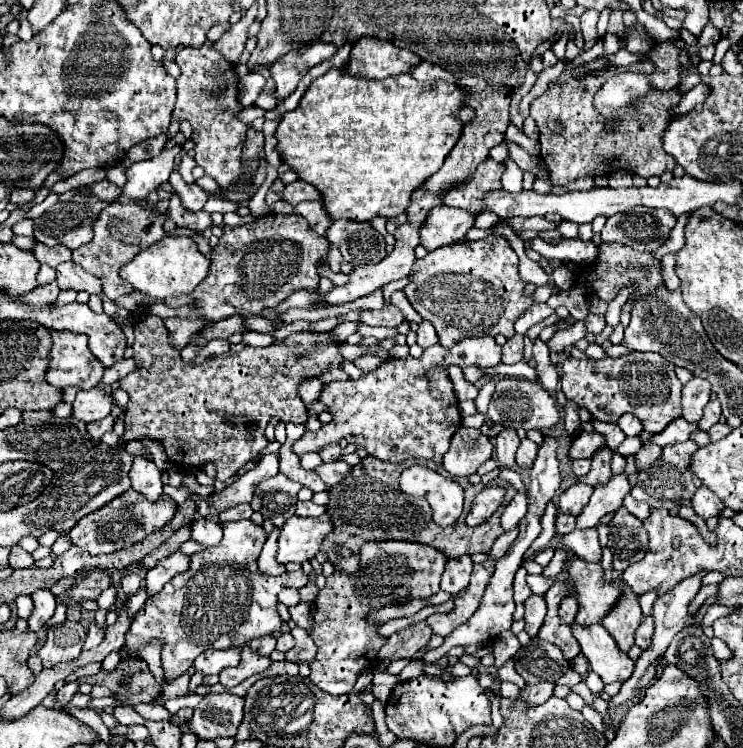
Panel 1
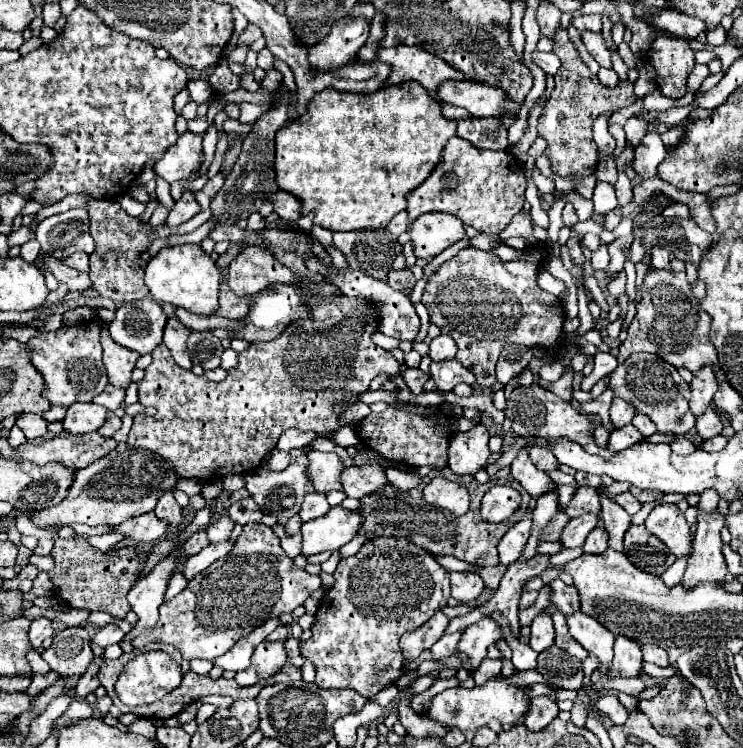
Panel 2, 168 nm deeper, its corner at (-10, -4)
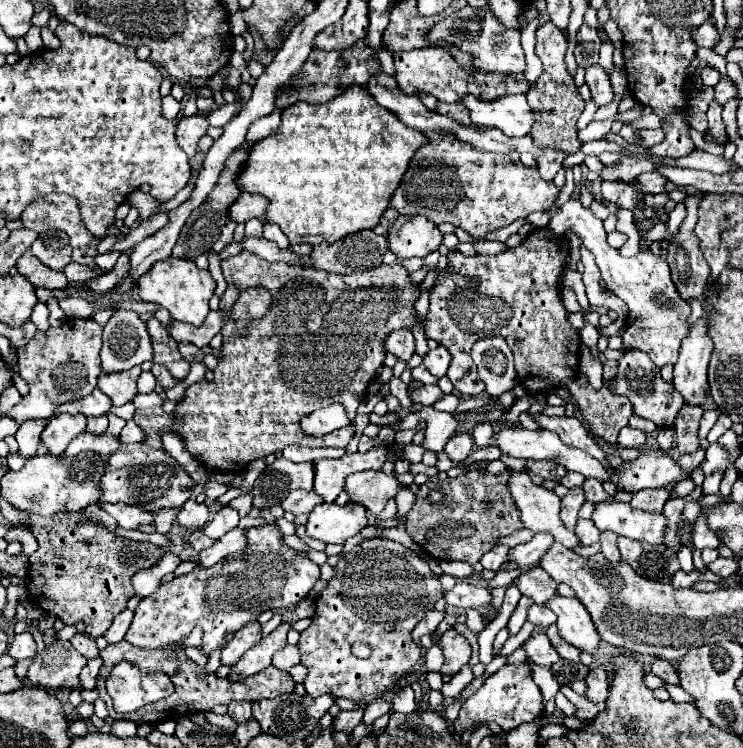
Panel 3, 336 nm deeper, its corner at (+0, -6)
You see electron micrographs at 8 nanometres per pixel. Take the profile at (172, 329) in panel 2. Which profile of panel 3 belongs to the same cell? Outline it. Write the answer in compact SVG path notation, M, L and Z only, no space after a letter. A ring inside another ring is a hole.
M150 318L146 322L146 330L150 334L150 342L152 342L152 350L154 350L154 362L168 368L176 380L184 380L190 372L190 364L180 356L178 344L174 342L172 336L168 336L166 326L162 322L158 322L156 318Z

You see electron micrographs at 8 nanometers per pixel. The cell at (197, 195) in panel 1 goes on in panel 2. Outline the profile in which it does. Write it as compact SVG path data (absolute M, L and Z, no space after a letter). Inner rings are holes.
M186 190L186 192L182 192L182 198L174 204L174 208L170 210L170 214L168 214L168 218L166 218L166 226L170 226L170 228L174 228L174 226L178 226L178 224L182 224L182 222L188 222L192 216L196 216L200 212L200 204L196 202L196 198L194 198L194 192L190 192L190 190Z

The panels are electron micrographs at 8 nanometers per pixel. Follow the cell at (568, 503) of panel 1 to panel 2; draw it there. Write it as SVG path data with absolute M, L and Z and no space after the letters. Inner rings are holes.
M580 486L574 494L574 498L570 500L570 504L566 508L566 514L570 518L574 518L574 516L586 514L586 512L600 512L600 498L598 498L596 488Z

